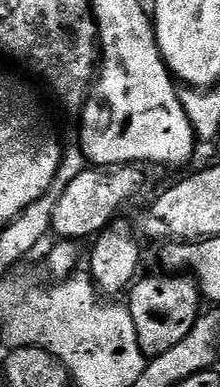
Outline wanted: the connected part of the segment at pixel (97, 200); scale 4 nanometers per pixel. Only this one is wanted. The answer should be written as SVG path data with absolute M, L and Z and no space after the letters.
M119 164L115 168L86 167L72 182L67 182L67 190L56 193L57 201L53 211L52 235L65 242L82 242L96 237L98 232L109 227L118 219L121 207L137 196L137 191L145 184L145 176L140 167Z

